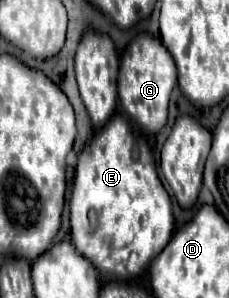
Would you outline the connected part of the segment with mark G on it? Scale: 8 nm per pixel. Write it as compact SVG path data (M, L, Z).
M140 34L122 54L118 72L118 98L120 98L124 112L130 116L130 120L138 124L140 132L144 132L146 136L156 134L166 126L168 102L170 102L174 84L176 84L176 64L172 64L172 56L168 56L168 50L164 48L164 44L160 44L160 40L150 34Z

